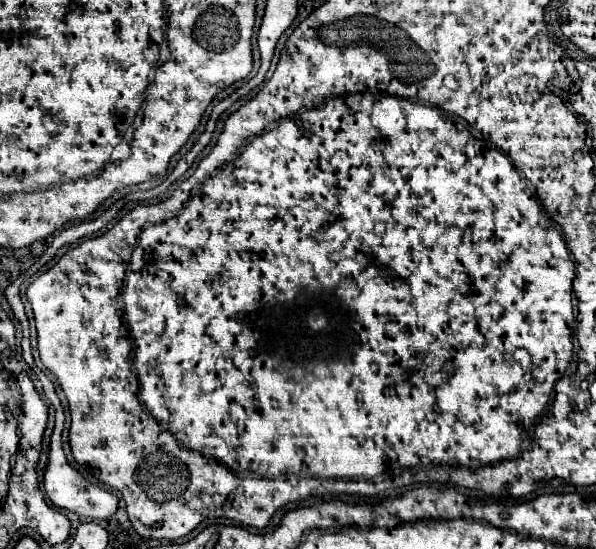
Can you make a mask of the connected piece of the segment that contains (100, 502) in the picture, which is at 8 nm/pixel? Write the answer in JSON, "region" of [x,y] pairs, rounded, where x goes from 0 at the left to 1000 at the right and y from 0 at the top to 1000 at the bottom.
{"region":[[[81,687],[67,690],[70,694],[70,705],[74,705],[74,716],[77,723],[84,727],[84,734],[91,738],[94,745],[94,774],[91,774],[91,789],[87,789],[87,803],[84,803],[84,840],[81,840],[81,851],[77,851],[77,862],[74,862],[74,887],[77,887],[77,902],[81,909],[94,920],[94,923],[104,923],[104,927],[114,927],[114,931],[124,931],[131,938],[141,938],[141,942],[151,942],[151,945],[185,945],[195,927],[198,927],[198,905],[178,891],[168,891],[161,883],[154,883],[151,876],[144,876],[111,836],[107,821],[104,821],[104,781],[107,781],[107,749],[104,749],[104,738],[101,738],[101,727],[91,712],[91,701]]]}

